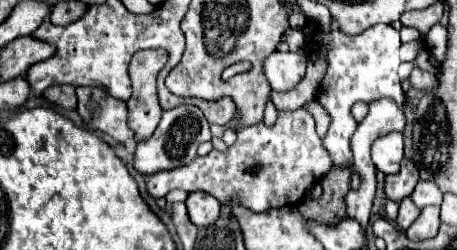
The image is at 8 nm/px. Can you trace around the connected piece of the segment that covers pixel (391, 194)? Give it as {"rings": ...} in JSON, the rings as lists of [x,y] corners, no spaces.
{"rings":[[[402,161],[402,169],[396,175],[386,175],[386,197],[400,203],[404,197],[410,197],[418,183],[418,167],[412,161]]]}

